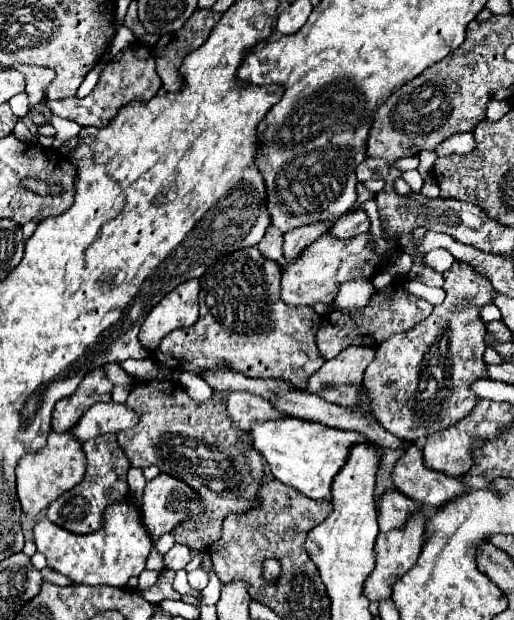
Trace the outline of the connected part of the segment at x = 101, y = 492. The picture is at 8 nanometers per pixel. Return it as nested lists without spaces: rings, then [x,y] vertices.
[[[106,433],[100,437],[94,437],[82,445],[84,455],[86,455],[86,473],[84,481],[78,483],[74,489],[68,493],[60,495],[50,507],[48,507],[48,519],[72,533],[92,533],[102,525],[102,513],[104,507],[126,497],[128,493],[128,483],[126,483],[126,473],[130,469],[128,457],[122,453],[116,435]]]

